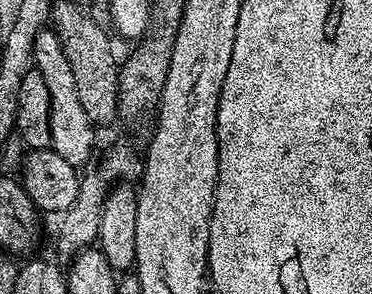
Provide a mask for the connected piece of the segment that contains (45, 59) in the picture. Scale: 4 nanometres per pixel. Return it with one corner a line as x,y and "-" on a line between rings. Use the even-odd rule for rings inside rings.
39,30
33,42
33,62
35,70
46,81
52,98
52,113
50,115
50,129
52,130
51,150
58,153
58,157
66,157
70,165
78,169
83,163
92,159
92,150
96,147
97,128
86,117
86,109
82,109
82,101
78,101
78,89
74,85
74,73
70,73
70,61
64,52
64,44
55,30

